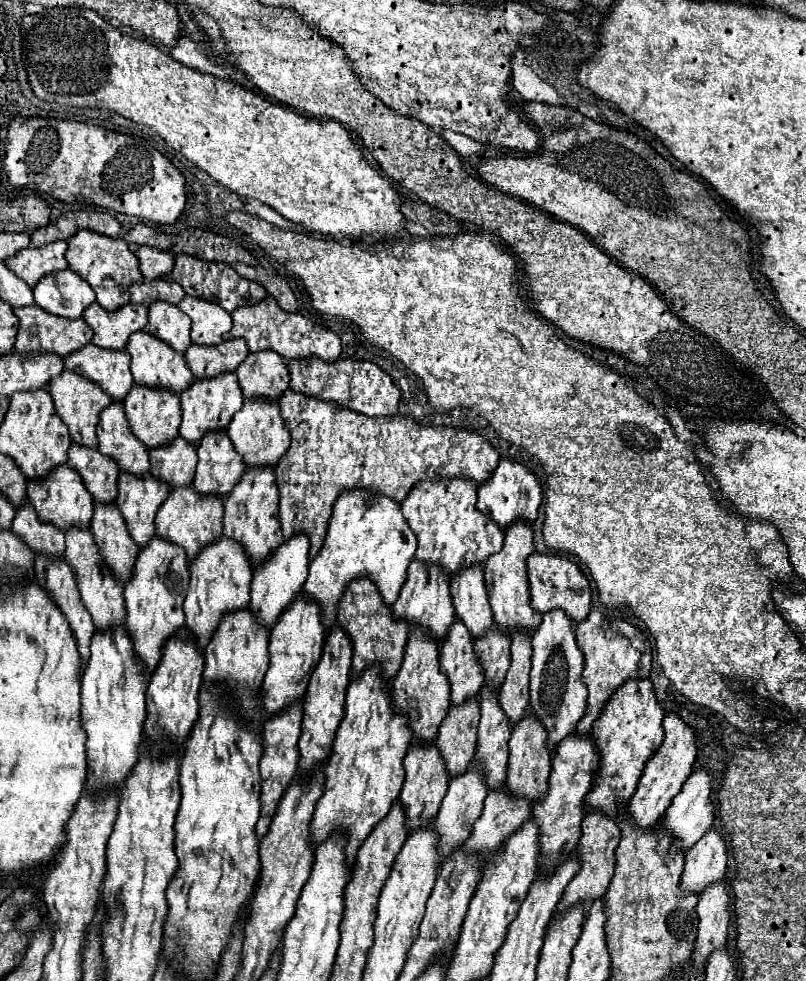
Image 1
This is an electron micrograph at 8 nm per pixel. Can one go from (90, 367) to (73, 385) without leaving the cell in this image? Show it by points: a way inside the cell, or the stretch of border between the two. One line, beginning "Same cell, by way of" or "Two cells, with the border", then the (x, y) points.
Two cells, with the border (64, 369), (70, 370), (72, 373), (78, 374), (82, 379), (86, 381), (91, 381), (94, 385), (99, 386), (99, 388), (104, 393)

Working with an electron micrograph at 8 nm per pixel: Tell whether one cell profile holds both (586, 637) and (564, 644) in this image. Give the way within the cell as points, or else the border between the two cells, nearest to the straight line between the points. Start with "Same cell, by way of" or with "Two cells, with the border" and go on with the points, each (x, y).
Two cells, with the border (574, 625), (575, 640), (584, 660), (581, 680), (587, 687), (588, 692), (586, 714), (579, 723)

